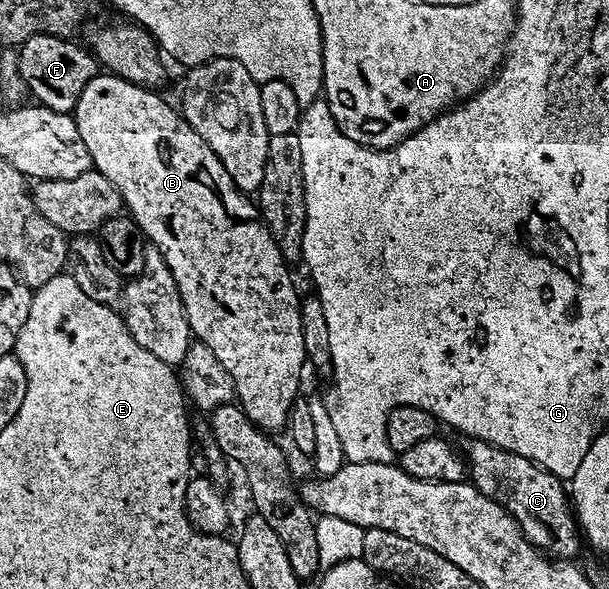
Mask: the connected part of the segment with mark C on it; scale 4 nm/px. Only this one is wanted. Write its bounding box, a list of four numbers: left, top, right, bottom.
[463,440,579,560]

